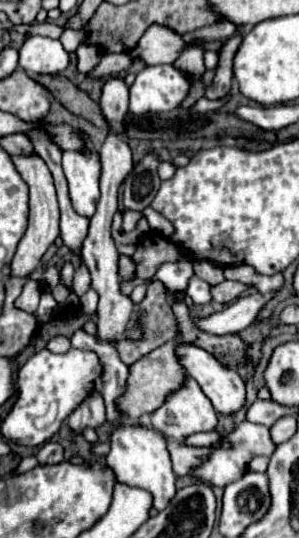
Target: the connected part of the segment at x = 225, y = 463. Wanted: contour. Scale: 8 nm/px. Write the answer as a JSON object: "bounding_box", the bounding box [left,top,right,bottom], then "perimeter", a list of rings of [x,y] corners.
{"bounding_box":[193,420,277,488],"perimeter":[[[247,420],[241,422],[239,428],[235,428],[227,438],[233,442],[233,448],[229,448],[229,450],[219,448],[205,464],[201,464],[199,468],[193,470],[195,476],[199,476],[203,482],[209,482],[211,486],[221,486],[223,488],[223,486],[239,480],[247,472],[247,464],[253,456],[271,456],[277,448],[277,444],[271,440],[271,434],[269,434],[267,426],[251,424]]]}

